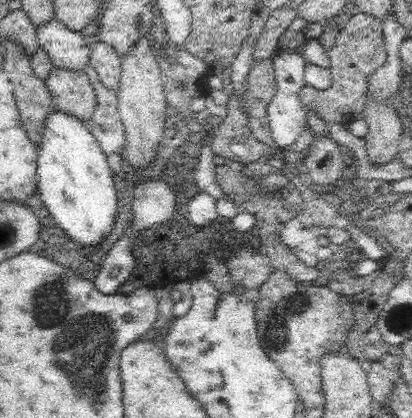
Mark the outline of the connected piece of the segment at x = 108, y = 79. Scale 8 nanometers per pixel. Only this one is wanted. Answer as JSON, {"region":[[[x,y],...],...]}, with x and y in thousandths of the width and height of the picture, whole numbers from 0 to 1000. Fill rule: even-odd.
{"region":[[[233,93],[221,105],[216,151],[231,163],[248,201],[284,218],[294,194],[294,139],[262,100]]]}

